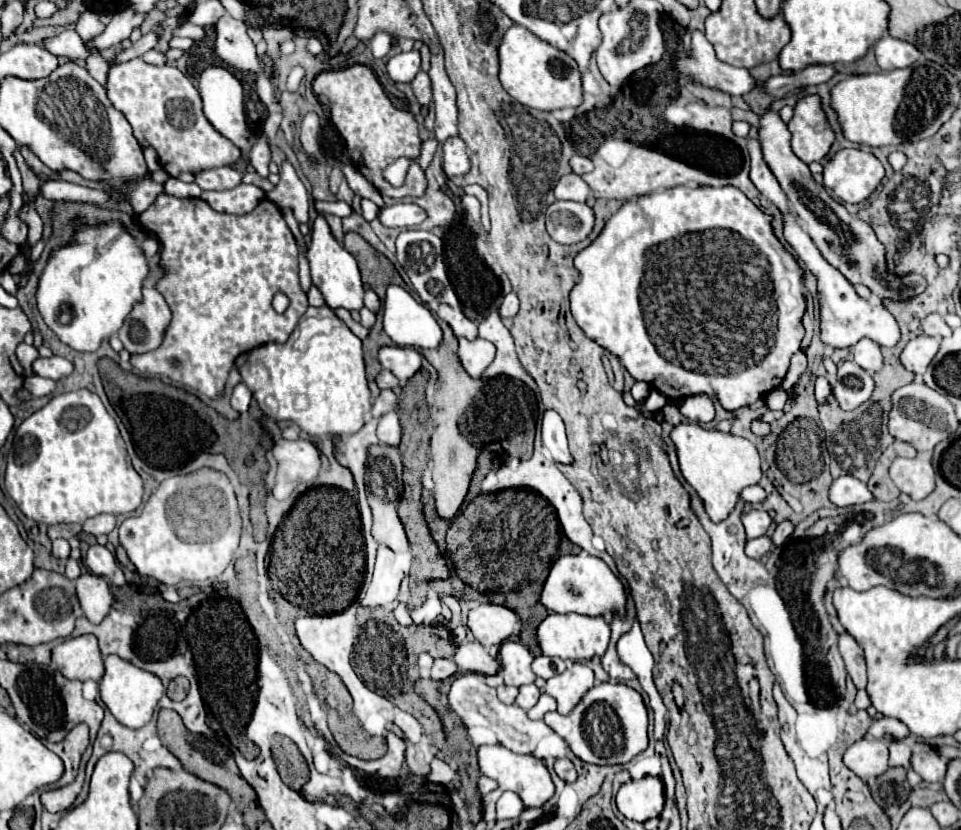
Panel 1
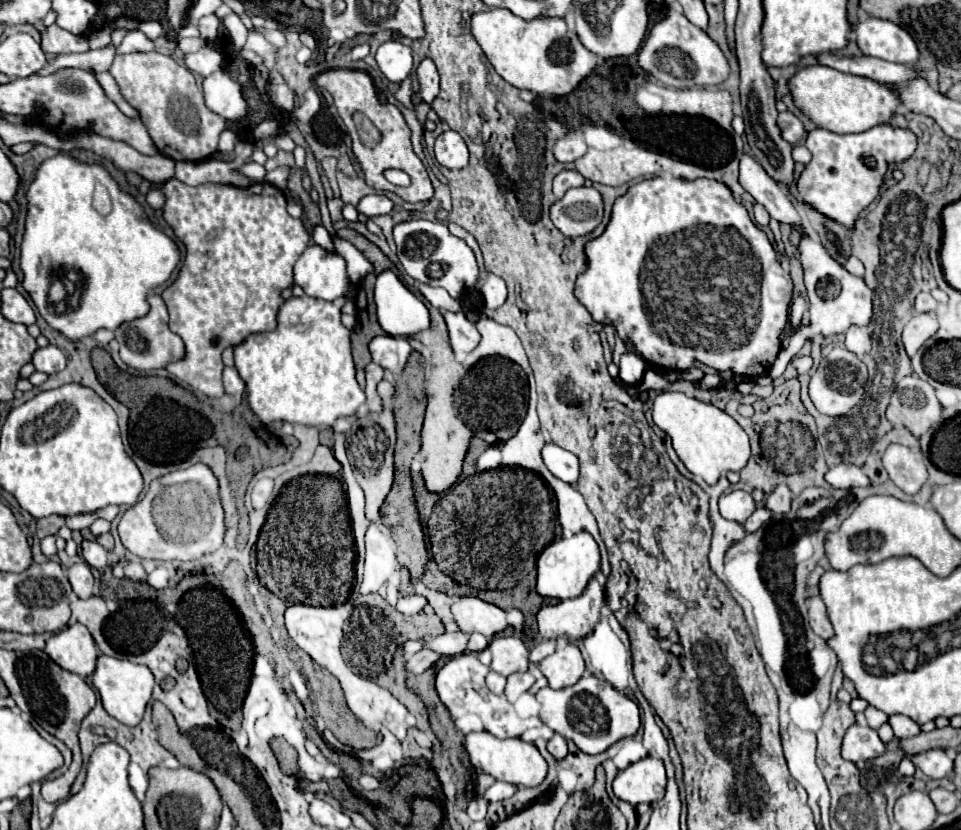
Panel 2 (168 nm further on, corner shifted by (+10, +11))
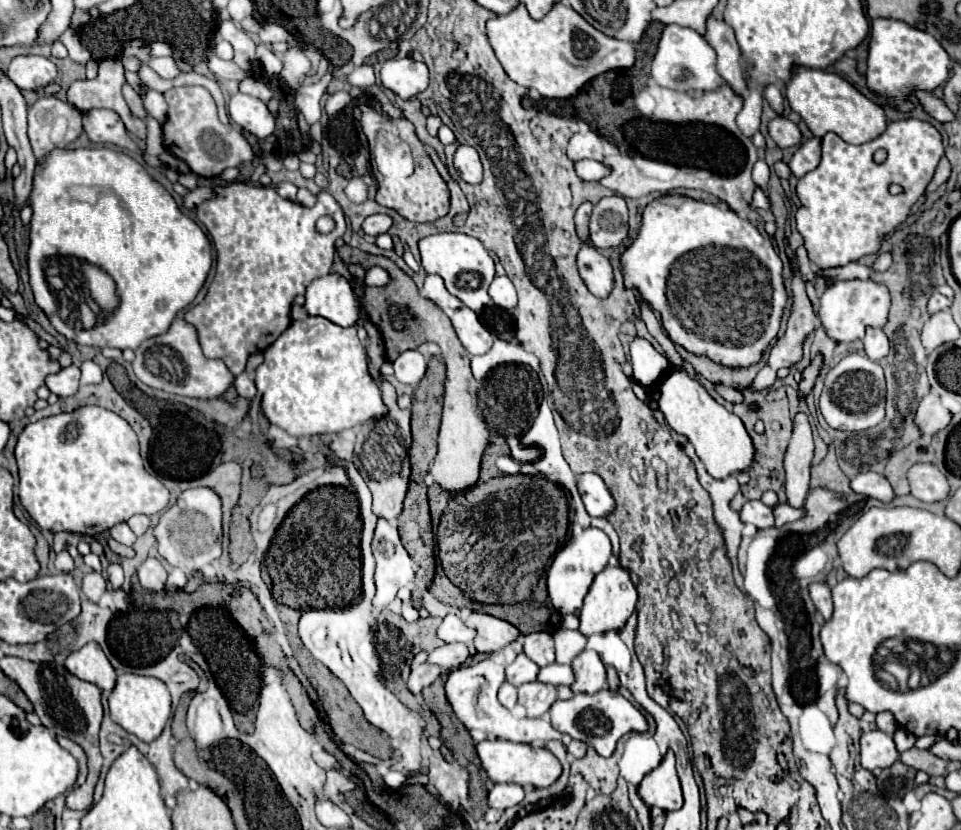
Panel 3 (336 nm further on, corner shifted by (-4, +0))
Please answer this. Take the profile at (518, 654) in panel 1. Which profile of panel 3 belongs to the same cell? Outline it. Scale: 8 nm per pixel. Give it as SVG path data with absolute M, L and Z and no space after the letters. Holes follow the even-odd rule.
M520 653L508 667L506 667L506 681L512 683L514 687L520 687L522 683L536 681L540 667L528 659L524 653Z

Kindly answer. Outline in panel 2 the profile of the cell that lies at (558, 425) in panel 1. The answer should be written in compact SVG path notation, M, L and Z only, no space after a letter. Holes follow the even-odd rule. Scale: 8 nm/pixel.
M548 442L542 456L544 456L544 464L556 478L560 478L562 482L570 486L576 486L578 476L580 476L580 462L572 452L566 452L558 448L556 444Z

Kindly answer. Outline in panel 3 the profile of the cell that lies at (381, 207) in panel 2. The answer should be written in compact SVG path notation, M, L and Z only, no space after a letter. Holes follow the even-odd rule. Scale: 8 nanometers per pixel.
M376 213L376 215L370 215L364 223L362 223L362 229L364 233L376 237L380 233L386 233L388 229L392 227L392 217L390 215L384 215L384 213Z

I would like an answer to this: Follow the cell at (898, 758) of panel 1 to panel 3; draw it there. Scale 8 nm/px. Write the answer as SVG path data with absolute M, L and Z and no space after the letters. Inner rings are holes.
M898 729L896 733L894 733L894 741L896 741L896 747L898 747L898 751L900 753L904 753L906 749L910 749L910 747L914 747L914 741L916 741L916 737L912 735L912 733L908 733L906 729Z

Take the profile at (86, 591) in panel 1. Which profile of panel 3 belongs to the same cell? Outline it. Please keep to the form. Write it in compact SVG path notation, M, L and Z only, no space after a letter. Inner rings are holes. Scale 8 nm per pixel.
M90 571L84 575L84 583L82 583L82 593L92 601L98 603L98 599L104 595L106 591L106 579L102 577L102 573Z

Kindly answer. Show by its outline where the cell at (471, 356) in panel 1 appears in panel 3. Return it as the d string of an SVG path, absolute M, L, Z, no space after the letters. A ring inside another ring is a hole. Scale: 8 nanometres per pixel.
M462 307L458 311L450 311L450 321L456 329L456 335L460 343L466 347L470 355L484 355L492 347L492 333L478 321L476 313L468 307Z

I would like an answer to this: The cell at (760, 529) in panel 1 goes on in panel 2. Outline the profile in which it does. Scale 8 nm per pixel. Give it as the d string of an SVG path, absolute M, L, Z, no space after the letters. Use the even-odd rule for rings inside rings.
M732 490L730 494L720 496L718 504L720 504L720 514L726 520L736 520L740 524L744 524L756 508L752 496L744 490Z

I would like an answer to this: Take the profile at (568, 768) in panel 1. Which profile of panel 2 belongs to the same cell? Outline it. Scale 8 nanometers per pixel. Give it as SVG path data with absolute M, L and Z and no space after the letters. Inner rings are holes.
M554 734L552 740L548 742L548 752L556 758L556 760L562 760L566 756L566 738L560 736L560 734Z

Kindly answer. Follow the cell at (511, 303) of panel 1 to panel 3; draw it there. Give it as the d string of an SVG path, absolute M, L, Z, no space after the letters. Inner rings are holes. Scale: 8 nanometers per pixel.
M504 275L504 277L496 277L492 283L490 283L490 289L488 289L494 305L502 307L502 309L512 309L516 307L516 289L512 285L512 281Z

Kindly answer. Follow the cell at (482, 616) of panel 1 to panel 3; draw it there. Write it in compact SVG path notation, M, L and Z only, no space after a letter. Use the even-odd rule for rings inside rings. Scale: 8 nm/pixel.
M470 613L466 625L476 629L474 645L478 653L502 651L506 645L520 637L520 631L512 623L486 613Z

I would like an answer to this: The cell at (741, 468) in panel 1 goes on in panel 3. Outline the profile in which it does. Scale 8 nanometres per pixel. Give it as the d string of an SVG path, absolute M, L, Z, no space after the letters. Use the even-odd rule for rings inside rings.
M672 371L660 385L660 411L666 417L666 423L672 431L688 437L688 441L694 445L696 455L704 463L706 471L714 479L726 479L728 475L748 471L754 465L754 443L734 413L726 411L720 403L714 401L714 397L692 377L688 377L686 371Z

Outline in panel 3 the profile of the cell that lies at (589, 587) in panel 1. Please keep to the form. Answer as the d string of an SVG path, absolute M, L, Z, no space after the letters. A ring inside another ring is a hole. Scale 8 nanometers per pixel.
M573 524L570 543L554 557L548 571L548 595L554 609L560 611L562 615L576 613L582 607L582 599L586 597L586 591L590 591L590 583L594 581L594 575L606 569L610 557L612 557L612 545L604 531L596 527L582 529L578 524Z

